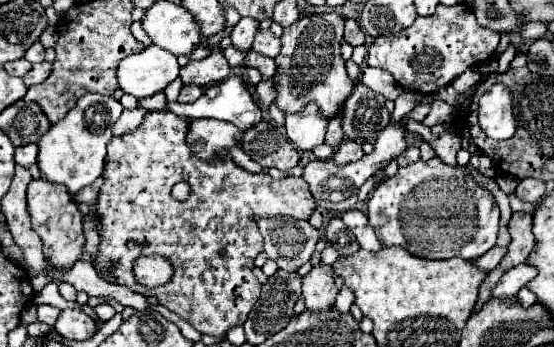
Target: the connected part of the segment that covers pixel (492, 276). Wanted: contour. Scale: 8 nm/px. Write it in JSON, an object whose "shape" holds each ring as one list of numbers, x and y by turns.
{"shape":[[514,213,510,223,508,223,510,235,512,235,512,243,508,245,508,253,506,257,500,261,500,265,496,269,492,269,488,273,488,277,484,279,482,287,480,287,480,299,476,303,476,309,480,309,492,295,494,285,498,283,498,279,512,267,524,263,528,259,528,255,532,253,536,239,532,233,532,213]]}

